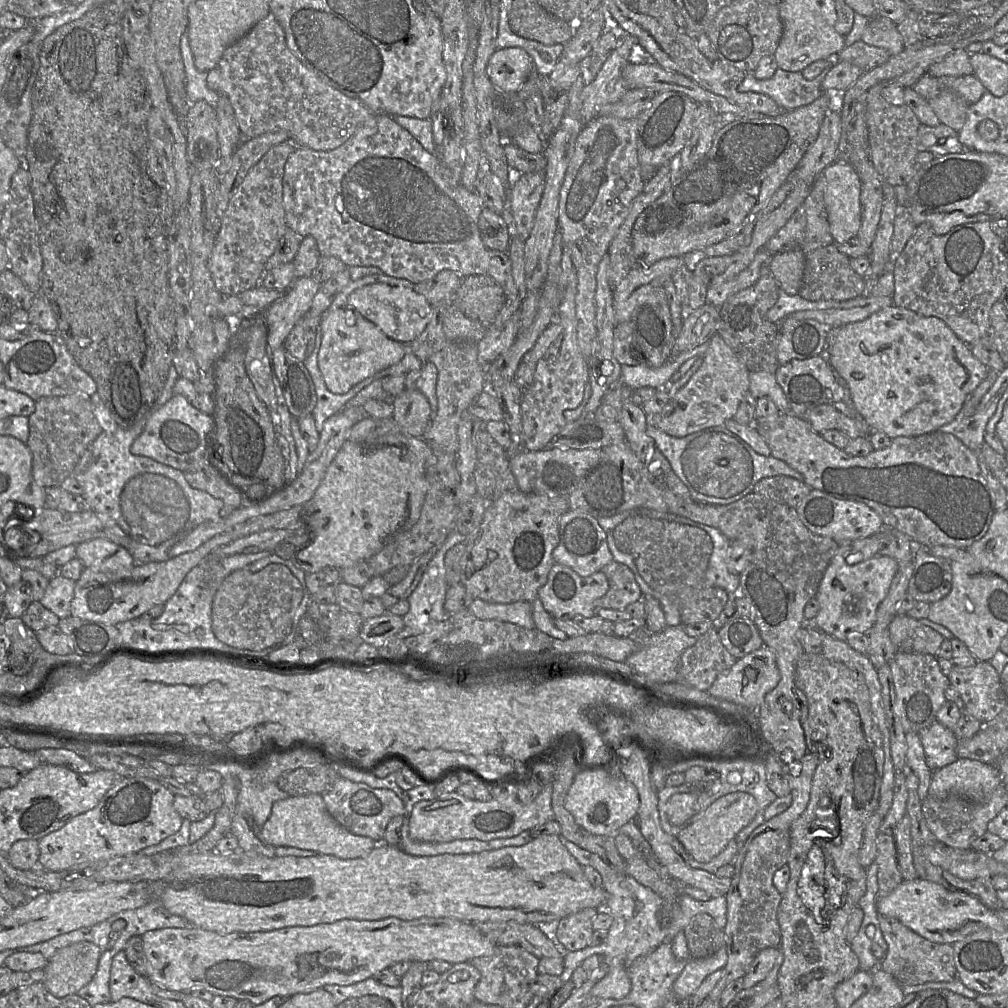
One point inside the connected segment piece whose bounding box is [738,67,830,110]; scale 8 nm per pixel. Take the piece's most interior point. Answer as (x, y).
(790, 90)

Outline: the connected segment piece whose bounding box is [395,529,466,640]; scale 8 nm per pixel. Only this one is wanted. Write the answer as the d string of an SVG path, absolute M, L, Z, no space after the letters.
M453 529L441 543L433 558L429 561L420 582L408 597L409 611L403 616L404 626L395 635L399 639L406 639L410 636L417 636L427 629L428 626L447 619L450 615L444 610L444 601L448 585L445 580L444 558L448 550L458 543L463 543L466 536Z

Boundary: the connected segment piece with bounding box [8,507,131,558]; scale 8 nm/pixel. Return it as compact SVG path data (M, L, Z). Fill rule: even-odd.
M45 507L42 510L34 510L35 516L32 519L24 519L25 515L20 515L23 523L20 528L12 528L10 538L8 538L8 546L19 547L23 539L34 537L32 545L21 550L21 553L16 553L18 557L37 558L44 557L50 552L56 551L62 547L101 538L107 539L117 545L128 549L131 542L131 537L119 526L119 524L106 514L97 514L90 510L87 512L67 512L59 508Z

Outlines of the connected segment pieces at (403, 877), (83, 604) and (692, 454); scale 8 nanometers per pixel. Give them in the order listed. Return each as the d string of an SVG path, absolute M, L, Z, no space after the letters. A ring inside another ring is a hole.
M541 835L522 846L503 847L496 850L473 854L440 854L435 856L413 856L402 851L398 846L386 843L378 845L366 856L356 859L340 859L333 855L318 854L314 857L274 856L268 858L256 853L236 851L230 854L219 854L217 851L197 854L173 853L173 869L163 879L167 886L161 896L162 905L167 911L178 915L194 927L215 931L226 935L234 932L272 931L293 926L314 926L323 923L334 923L342 919L381 920L396 917L402 920L414 920L422 917L450 917L469 923L516 921L537 925L549 938L554 939L557 931L556 922L585 908L602 909L607 900L603 887L594 887L587 879L583 866L567 850L560 835Z
M296 505L287 510L252 518L234 526L230 531L216 535L195 551L181 554L167 561L148 562L142 565L135 565L134 562L132 570L119 568L112 572L93 571L85 568L76 582L70 613L81 619L110 625L117 625L120 622L140 617L148 613L154 606L165 604L176 593L187 574L218 548L254 533L302 528L303 524L300 522L302 509L303 505Z
M652 425L646 426L646 434L651 437L657 448L668 460L672 471L687 487L693 501L698 503L718 504L723 499L743 497L753 491L756 480L765 477L784 475L803 481L803 476L791 468L786 462L771 456L763 456L756 453L751 446L739 436L727 430L724 425L710 427L701 431L677 438L655 428Z

